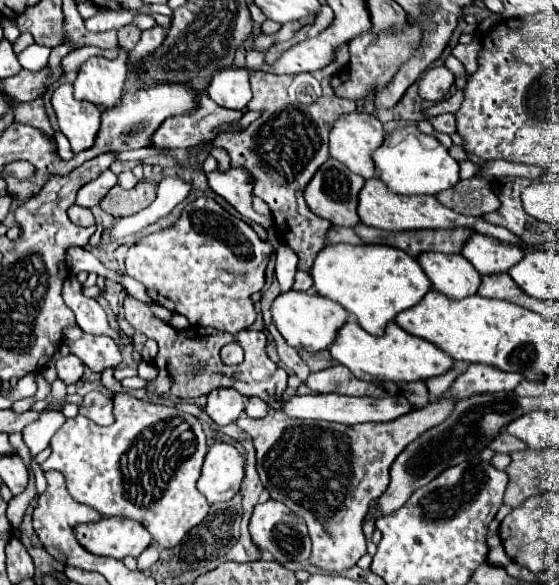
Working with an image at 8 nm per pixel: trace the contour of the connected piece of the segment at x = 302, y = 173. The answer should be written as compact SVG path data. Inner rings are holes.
M324 68L318 74L312 72L280 78L262 72L250 74L254 98L248 110L264 110L262 118L252 122L244 132L226 132L212 142L212 146L228 152L232 166L246 166L254 174L254 194L268 204L278 238L298 254L298 270L308 274L316 254L330 244L326 240L330 222L310 214L302 192L316 170L330 158L328 134L334 122L342 114L356 110L352 100L342 100L332 94L332 88L328 86L332 76L336 76L336 72L330 68Z

